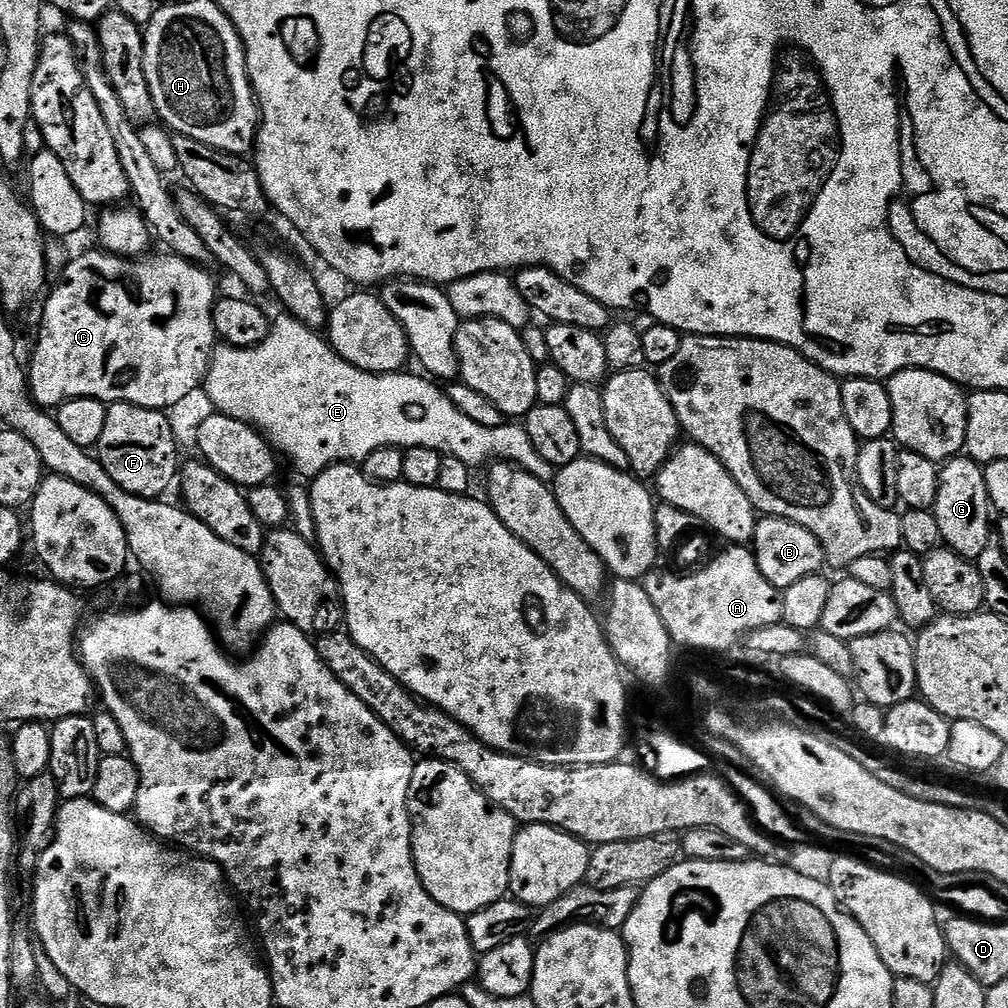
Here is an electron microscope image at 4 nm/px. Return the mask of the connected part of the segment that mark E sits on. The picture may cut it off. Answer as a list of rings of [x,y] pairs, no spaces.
[[[280,314],[277,320],[275,317],[271,321],[268,336],[258,346],[217,347],[202,388],[208,391],[208,400],[219,415],[255,425],[264,433],[273,449],[283,459],[285,456],[307,478],[319,476],[332,464],[362,462],[374,454],[374,450],[426,446],[441,456],[458,458],[472,470],[476,470],[479,464],[488,466],[493,461],[507,462],[521,468],[526,474],[534,474],[534,478],[546,485],[555,481],[558,469],[546,462],[542,454],[538,454],[523,423],[505,422],[493,428],[478,426],[478,422],[466,418],[466,414],[462,414],[462,410],[448,400],[448,393],[443,387],[424,388],[423,375],[404,375],[403,371],[399,371],[388,376],[375,376],[372,372],[358,370],[341,358],[317,329],[298,322],[298,318]]]

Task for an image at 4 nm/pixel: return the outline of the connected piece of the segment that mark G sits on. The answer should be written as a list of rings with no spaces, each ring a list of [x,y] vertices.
[[[964,454],[947,461],[940,468],[938,498],[934,511],[938,518],[941,541],[959,556],[965,556],[973,562],[979,561],[982,550],[986,550],[990,542],[988,536],[990,505],[986,494],[984,468],[976,461],[969,460]]]

